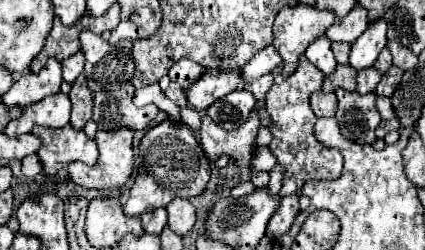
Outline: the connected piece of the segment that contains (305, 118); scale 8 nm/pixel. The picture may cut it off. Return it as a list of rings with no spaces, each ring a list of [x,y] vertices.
[[[306,56],[300,58],[300,64],[296,72],[288,78],[282,78],[276,74],[280,82],[274,82],[270,92],[266,94],[266,112],[272,120],[270,132],[272,140],[268,144],[270,152],[276,156],[278,164],[284,168],[284,180],[280,194],[296,194],[298,188],[302,188],[308,180],[334,180],[342,172],[342,154],[336,148],[326,148],[324,144],[318,144],[314,138],[314,124],[316,116],[310,108],[310,94],[322,88],[324,74],[320,74],[318,68],[314,68]]]

